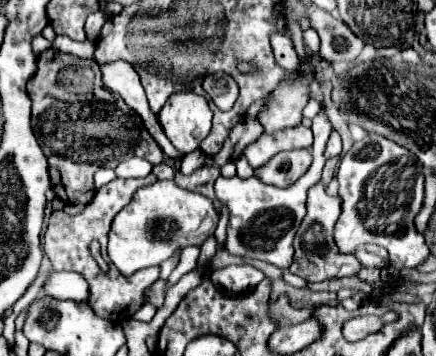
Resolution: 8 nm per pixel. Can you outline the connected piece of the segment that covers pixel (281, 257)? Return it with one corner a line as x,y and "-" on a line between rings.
322,103
320,113
312,119
312,131
314,131
314,145
312,145
314,161
312,161
310,169
294,185
284,187
284,189
266,185
256,175
252,175
248,179
240,179
240,177
232,177
232,179
218,177
216,179
216,185
214,185
216,197
228,207
228,213
230,213
226,249
232,255
240,255
244,259
260,259
260,261
272,263
280,269
290,267
290,259
294,255
292,241
294,241
294,235
296,235
296,229
298,229
302,217
306,215
306,191
314,183
320,181
322,167
326,163
324,147
330,137
332,125
328,121
324,103

